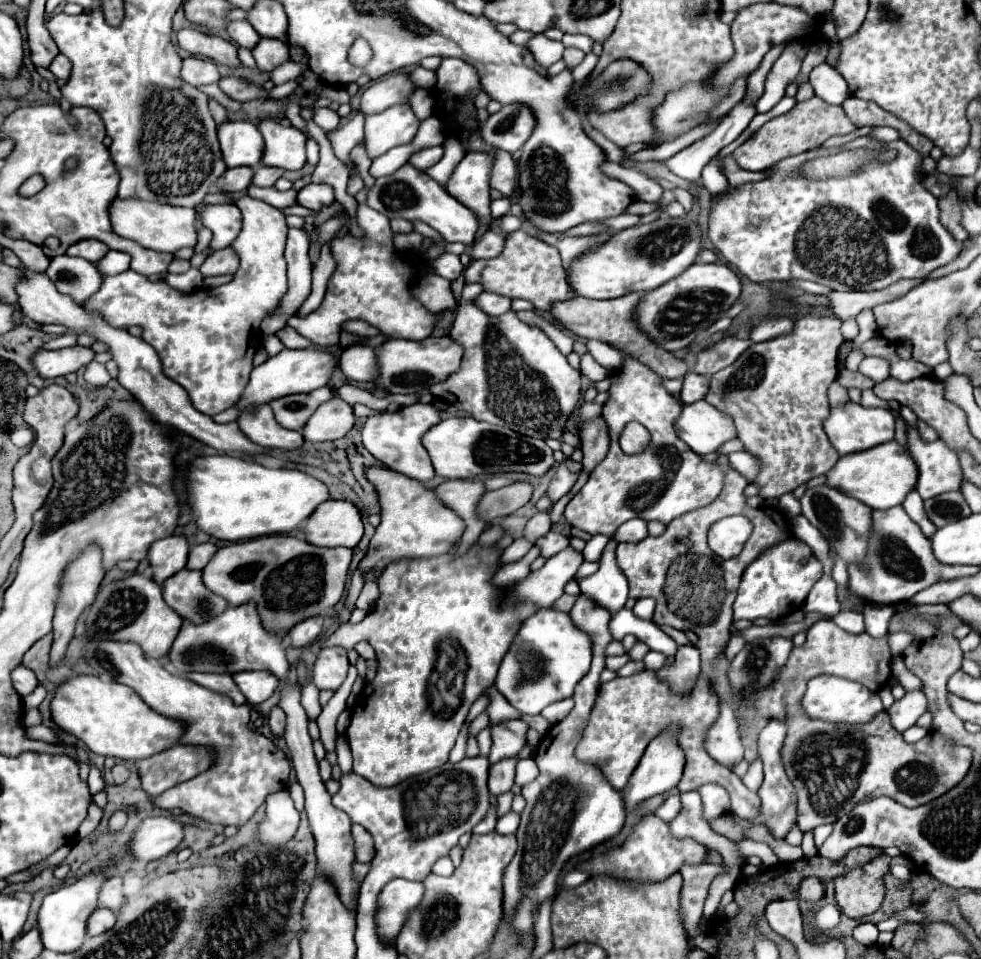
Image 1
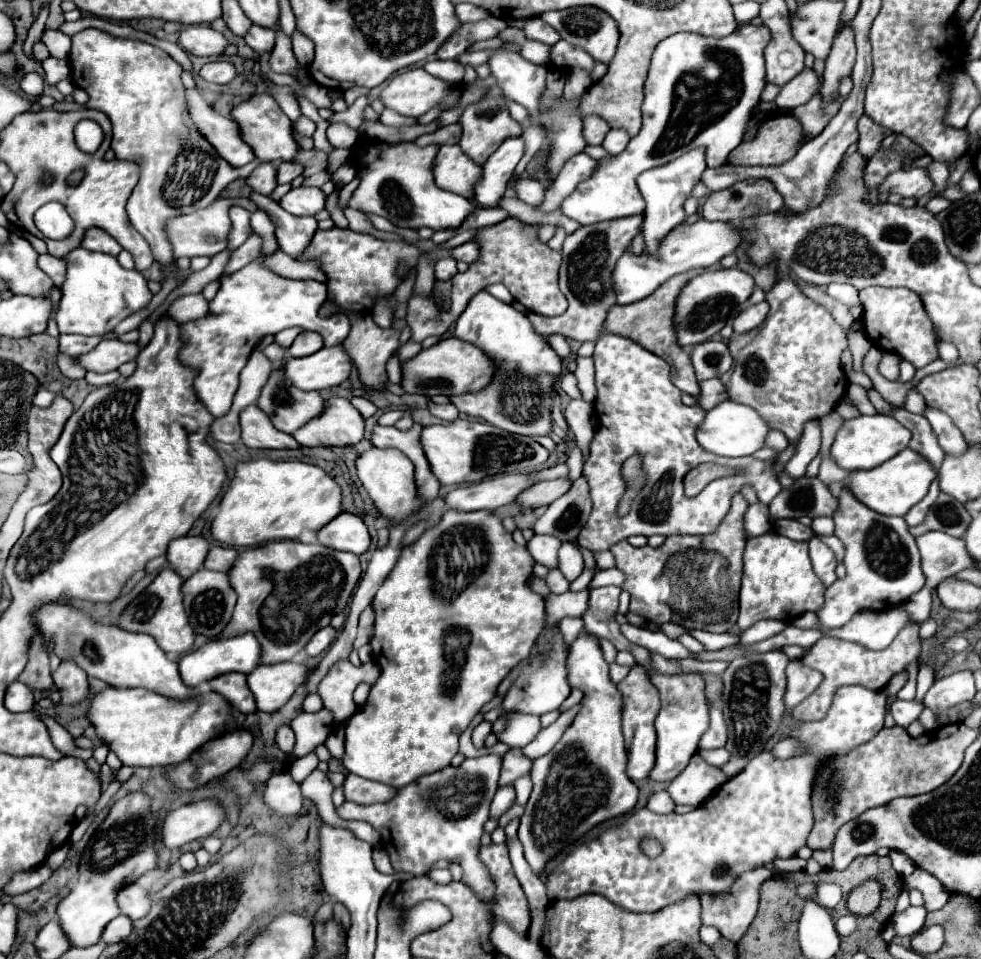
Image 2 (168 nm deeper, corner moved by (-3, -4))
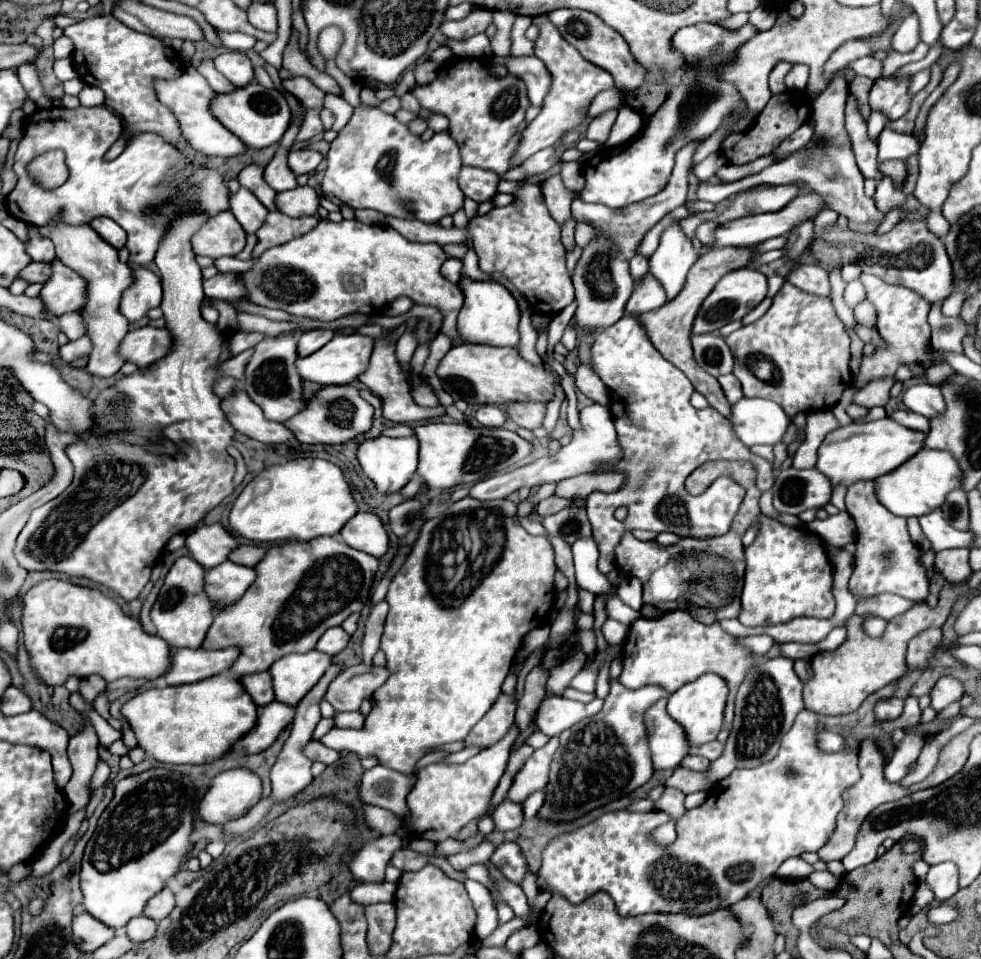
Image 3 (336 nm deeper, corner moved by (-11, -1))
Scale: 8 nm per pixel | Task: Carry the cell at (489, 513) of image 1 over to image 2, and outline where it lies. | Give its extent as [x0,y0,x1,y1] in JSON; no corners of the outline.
[517,477,573,509]

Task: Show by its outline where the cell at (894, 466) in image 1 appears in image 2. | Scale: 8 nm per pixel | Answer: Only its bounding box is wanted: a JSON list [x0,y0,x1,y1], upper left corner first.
[847,449,935,517]

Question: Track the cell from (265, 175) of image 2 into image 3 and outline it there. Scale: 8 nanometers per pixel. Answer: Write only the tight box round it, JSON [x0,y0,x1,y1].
[265,116,301,192]

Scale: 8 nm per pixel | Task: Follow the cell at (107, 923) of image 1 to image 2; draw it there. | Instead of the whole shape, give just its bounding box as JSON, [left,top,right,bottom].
[101,915,133,943]

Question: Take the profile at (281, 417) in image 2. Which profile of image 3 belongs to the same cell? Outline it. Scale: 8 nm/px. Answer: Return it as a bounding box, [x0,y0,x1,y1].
[245,336,307,422]

